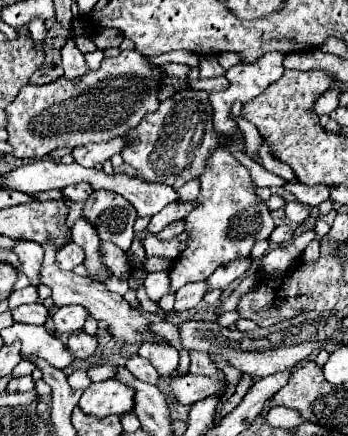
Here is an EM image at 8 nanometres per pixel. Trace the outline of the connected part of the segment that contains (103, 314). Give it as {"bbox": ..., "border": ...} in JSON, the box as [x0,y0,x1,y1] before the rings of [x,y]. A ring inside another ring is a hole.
{"bbox":[42,243,166,343],"border":[[[46,243],[44,245],[44,265],[42,265],[42,283],[48,285],[52,291],[54,291],[54,297],[52,301],[56,305],[82,305],[90,311],[90,315],[94,319],[102,319],[108,323],[110,327],[110,333],[114,335],[114,339],[122,341],[122,343],[166,343],[166,339],[158,333],[154,333],[150,329],[152,325],[152,319],[148,315],[142,315],[140,309],[132,309],[128,305],[128,301],[118,295],[118,293],[112,293],[106,289],[104,283],[98,283],[98,281],[90,281],[88,277],[80,277],[80,275],[74,275],[72,271],[62,271],[58,265],[56,265],[56,259],[54,259],[54,243]]]}

